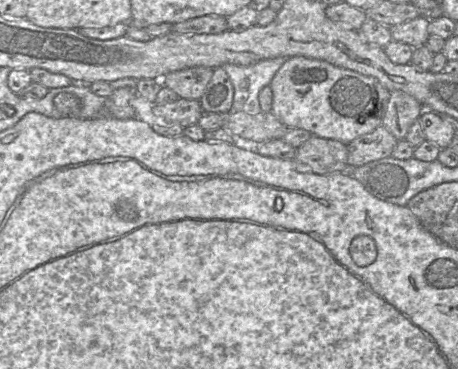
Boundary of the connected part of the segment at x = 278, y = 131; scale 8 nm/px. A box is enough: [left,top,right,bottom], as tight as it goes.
[223,111,288,142]

